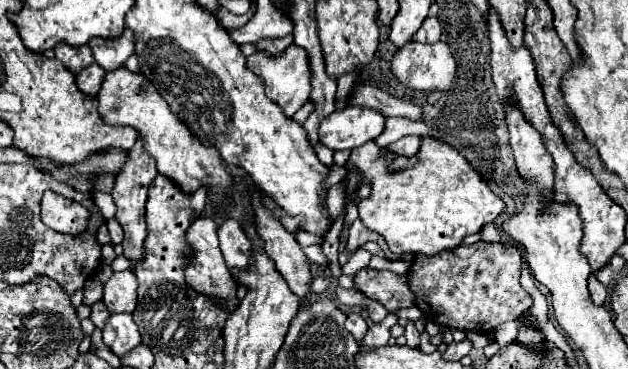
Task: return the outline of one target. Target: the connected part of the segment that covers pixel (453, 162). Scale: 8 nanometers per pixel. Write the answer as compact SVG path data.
M423 137L417 153L419 163L411 169L393 173L391 161L395 157L369 141L351 151L347 167L359 169L361 179L371 179L373 189L367 199L359 201L359 217L365 227L383 235L389 249L397 255L453 251L467 235L479 233L483 225L491 223L505 209L505 203L487 187L467 159L443 141Z

